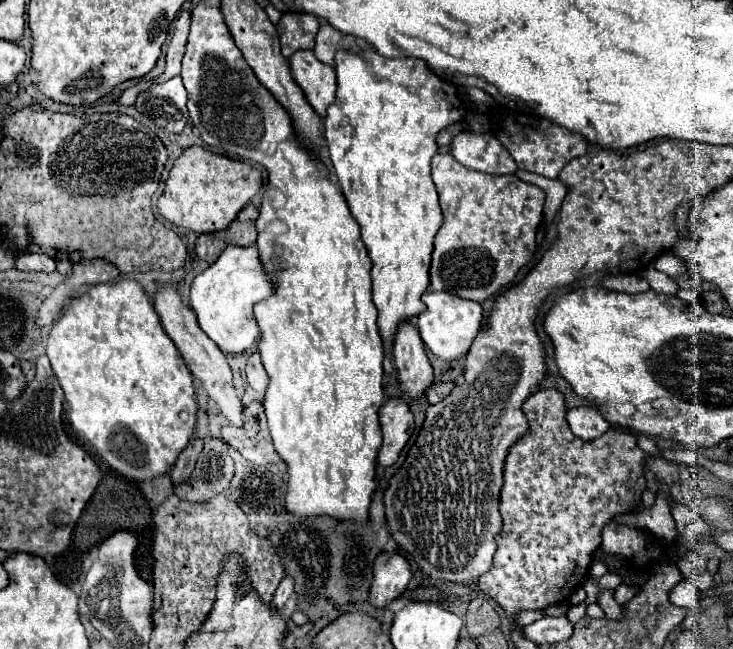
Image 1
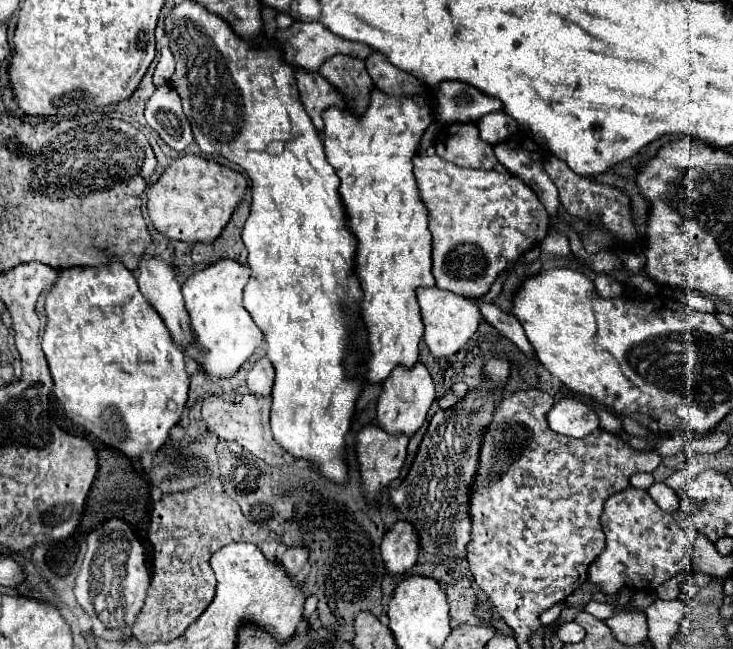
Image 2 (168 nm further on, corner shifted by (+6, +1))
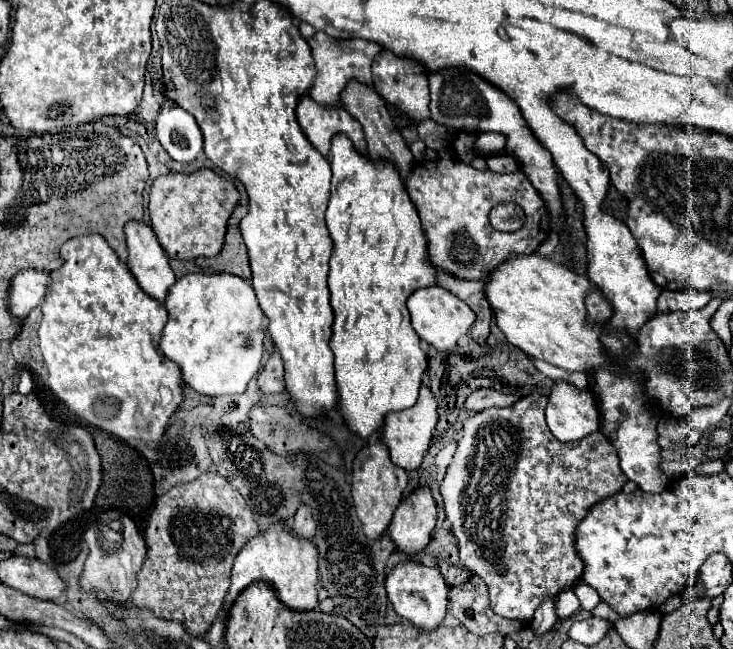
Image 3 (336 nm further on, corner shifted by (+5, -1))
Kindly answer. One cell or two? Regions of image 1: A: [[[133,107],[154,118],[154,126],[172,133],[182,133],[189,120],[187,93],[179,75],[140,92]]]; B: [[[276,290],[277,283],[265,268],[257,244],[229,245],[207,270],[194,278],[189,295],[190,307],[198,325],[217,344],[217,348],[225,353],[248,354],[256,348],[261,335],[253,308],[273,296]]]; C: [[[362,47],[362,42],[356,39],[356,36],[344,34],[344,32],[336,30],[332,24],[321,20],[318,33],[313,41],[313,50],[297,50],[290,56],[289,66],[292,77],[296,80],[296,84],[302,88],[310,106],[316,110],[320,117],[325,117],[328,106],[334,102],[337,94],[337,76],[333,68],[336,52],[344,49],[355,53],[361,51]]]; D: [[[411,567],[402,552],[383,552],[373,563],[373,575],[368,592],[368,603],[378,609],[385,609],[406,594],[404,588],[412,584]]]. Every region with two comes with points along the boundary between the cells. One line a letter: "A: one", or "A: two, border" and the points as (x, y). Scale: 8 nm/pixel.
A: one
B: one
C: two, border (313, 50), (312, 53), (318, 59), (332, 67)
D: one

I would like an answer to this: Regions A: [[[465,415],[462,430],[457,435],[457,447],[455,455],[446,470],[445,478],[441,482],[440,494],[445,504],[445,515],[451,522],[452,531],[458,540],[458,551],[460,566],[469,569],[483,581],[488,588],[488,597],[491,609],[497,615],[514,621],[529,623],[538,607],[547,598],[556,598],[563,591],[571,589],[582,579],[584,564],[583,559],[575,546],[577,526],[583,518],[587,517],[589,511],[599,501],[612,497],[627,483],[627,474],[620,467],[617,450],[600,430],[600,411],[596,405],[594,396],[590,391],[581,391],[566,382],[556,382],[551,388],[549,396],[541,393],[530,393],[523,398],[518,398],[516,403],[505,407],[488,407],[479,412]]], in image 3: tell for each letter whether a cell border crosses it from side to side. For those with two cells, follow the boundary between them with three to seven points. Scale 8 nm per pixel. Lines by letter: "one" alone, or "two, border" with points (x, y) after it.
A: two, border (548, 396), (545, 421), (557, 438), (574, 441), (599, 430)

